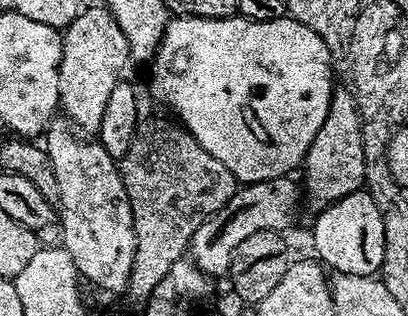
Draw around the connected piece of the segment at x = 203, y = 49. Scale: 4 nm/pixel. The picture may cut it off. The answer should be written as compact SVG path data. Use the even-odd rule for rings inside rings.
M176 16L169 21L164 29L164 39L160 41L160 49L156 51L154 67L156 75L152 78L152 90L173 110L180 114L179 121L183 123L189 134L194 135L198 144L210 152L226 168L230 168L232 175L241 183L265 182L267 178L278 178L287 175L301 165L307 154L318 128L326 120L329 110L334 101L334 85L332 86L332 70L334 71L334 59L328 52L328 45L320 39L310 28L306 28L295 18L285 16L278 20L269 22L252 22L249 18L233 16L231 18L190 18L187 16Z

